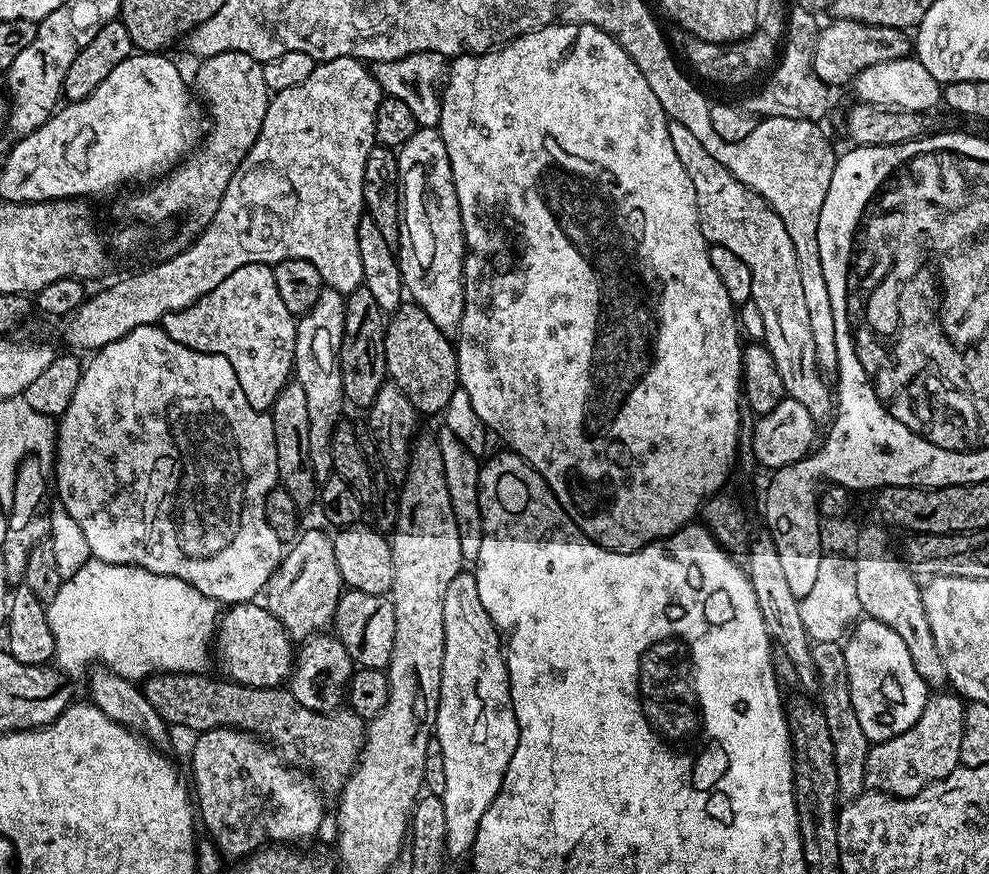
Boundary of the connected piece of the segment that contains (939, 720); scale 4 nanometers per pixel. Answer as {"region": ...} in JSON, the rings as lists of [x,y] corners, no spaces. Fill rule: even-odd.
{"region":[[[933,691],[910,730],[869,747],[866,758],[867,787],[873,792],[884,792],[887,796],[913,796],[928,784],[946,778],[954,769],[961,767],[965,707],[965,701],[955,691]]]}

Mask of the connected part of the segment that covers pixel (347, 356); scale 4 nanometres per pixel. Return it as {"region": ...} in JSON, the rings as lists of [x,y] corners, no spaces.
{"region":[[[363,286],[347,293],[344,302],[344,333],[340,347],[340,369],[342,370],[342,390],[349,405],[357,404],[361,410],[371,408],[378,390],[386,382],[386,358],[384,357],[384,325],[386,313],[374,302],[370,290]]]}

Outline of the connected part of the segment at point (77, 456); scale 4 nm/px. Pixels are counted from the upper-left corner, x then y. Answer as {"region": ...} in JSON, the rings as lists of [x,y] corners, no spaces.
{"region":[[[147,324],[146,326],[138,326],[134,330],[130,330],[130,334],[126,334],[122,338],[118,338],[118,342],[110,342],[104,348],[99,349],[95,353],[96,356],[89,364],[83,365],[80,373],[80,381],[78,382],[78,390],[74,390],[74,398],[70,398],[70,406],[66,406],[63,416],[59,417],[58,427],[56,428],[56,450],[54,453],[54,469],[56,468],[56,492],[60,495],[59,507],[63,511],[70,514],[70,518],[74,518],[74,522],[78,522],[79,529],[86,536],[86,546],[89,553],[95,559],[106,562],[107,564],[134,564],[138,568],[145,568],[154,574],[162,574],[163,576],[176,576],[179,580],[184,580],[190,586],[196,588],[211,600],[216,601],[220,606],[231,606],[233,604],[247,604],[255,601],[267,589],[268,579],[276,573],[276,567],[280,565],[282,559],[282,545],[277,535],[271,530],[270,525],[266,522],[266,500],[272,488],[277,487],[280,475],[278,474],[278,446],[274,446],[274,422],[268,412],[259,412],[254,410],[254,406],[250,406],[250,402],[246,398],[246,394],[242,390],[242,386],[238,386],[235,374],[232,373],[232,367],[224,363],[224,359],[215,356],[209,352],[195,352],[192,348],[182,346],[182,342],[174,342],[174,338],[170,338],[170,334],[166,334],[163,328]]]}

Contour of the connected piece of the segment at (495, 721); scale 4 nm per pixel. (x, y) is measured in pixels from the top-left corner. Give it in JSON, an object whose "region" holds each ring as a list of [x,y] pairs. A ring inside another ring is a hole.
{"region":[[[461,570],[446,586],[444,619],[444,657],[440,671],[440,701],[436,711],[434,739],[442,746],[446,766],[447,855],[471,853],[482,814],[494,802],[504,781],[506,766],[518,746],[518,722],[510,698],[510,678],[504,661],[501,633],[490,622],[478,598],[476,577]]]}

